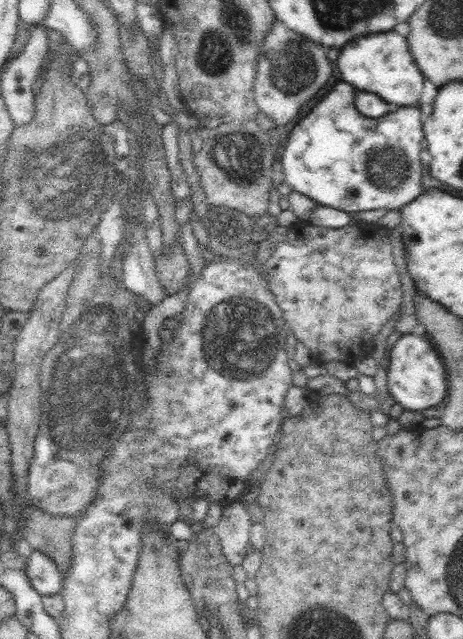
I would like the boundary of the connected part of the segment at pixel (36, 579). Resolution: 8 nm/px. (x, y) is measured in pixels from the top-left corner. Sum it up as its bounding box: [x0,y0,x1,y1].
[26,551,64,595]

